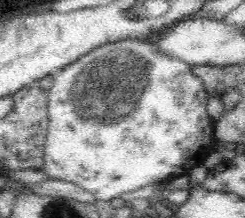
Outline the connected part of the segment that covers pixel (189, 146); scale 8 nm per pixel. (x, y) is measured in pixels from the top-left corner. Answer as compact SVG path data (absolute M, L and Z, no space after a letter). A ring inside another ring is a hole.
M121 39L117 42L105 43L90 51L90 53L82 55L74 63L69 63L55 72L51 77L50 89L47 92L49 126L44 143L44 165L42 165L42 170L50 178L68 181L93 193L96 199L100 201L110 202L109 200L114 199L114 197L121 197L122 193L152 185L152 183L162 181L162 179L172 179L184 175L193 167L203 163L206 156L214 150L213 146L216 142L213 136L215 133L214 120L206 113L209 95L204 89L202 80L196 77L192 67L187 63L180 61L177 57L164 55L157 48L155 39L152 39L150 43L140 41L140 39L136 39L136 41L134 39ZM130 119L132 119L134 127L132 129L124 129L124 127L130 125Z

